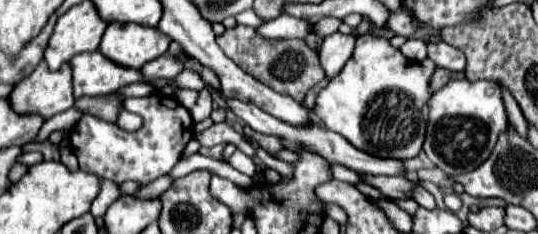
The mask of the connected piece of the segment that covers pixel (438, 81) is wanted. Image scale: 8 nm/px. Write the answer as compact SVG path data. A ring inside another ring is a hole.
M436 68L434 76L432 76L432 92L438 92L440 88L444 88L452 78L466 78L464 72L446 72L444 68Z

